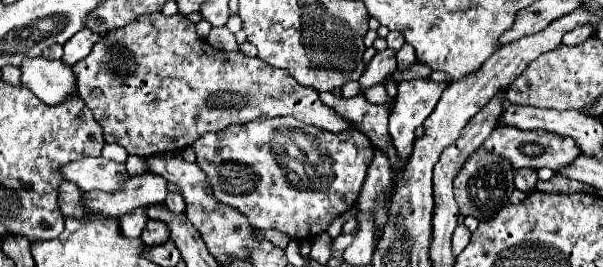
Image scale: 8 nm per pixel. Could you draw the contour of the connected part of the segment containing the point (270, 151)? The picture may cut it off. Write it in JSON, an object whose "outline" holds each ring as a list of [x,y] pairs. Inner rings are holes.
{"outline":[[[273,118],[263,122],[249,122],[247,126],[229,126],[215,134],[203,134],[191,148],[197,154],[197,166],[205,172],[207,184],[217,202],[239,210],[257,230],[279,230],[293,240],[317,236],[329,228],[335,216],[351,210],[357,202],[359,190],[367,176],[367,166],[375,156],[375,146],[359,130],[345,130],[341,134],[325,132],[315,126],[305,126],[295,118]]]}

